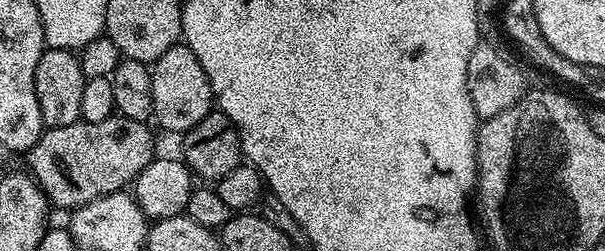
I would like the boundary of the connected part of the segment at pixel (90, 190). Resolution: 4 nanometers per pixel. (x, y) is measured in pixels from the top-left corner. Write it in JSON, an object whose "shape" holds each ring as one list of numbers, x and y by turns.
{"shape":[[114,113,100,123,80,120,67,127,48,128,25,155,28,172,54,208,72,211,99,197,122,192,156,156,146,122]]}

